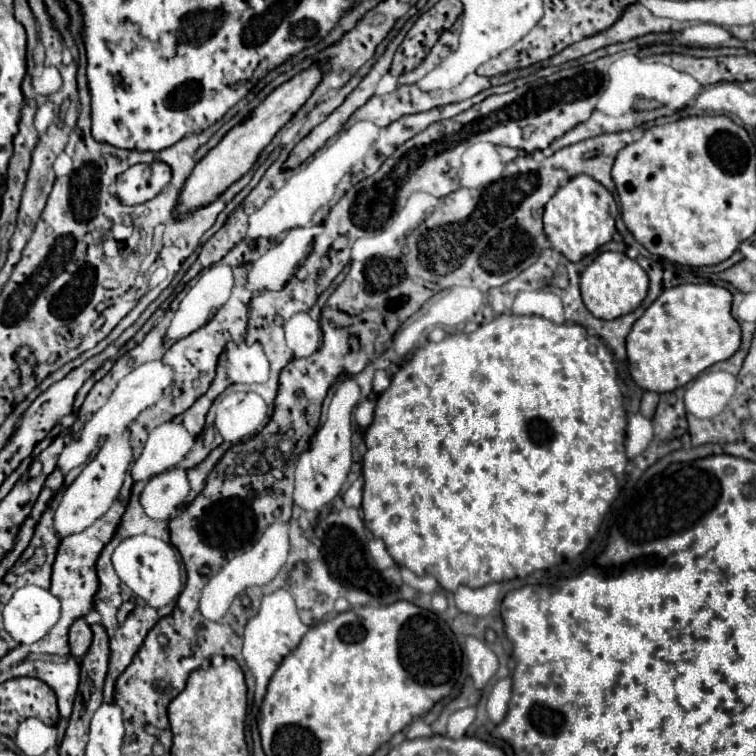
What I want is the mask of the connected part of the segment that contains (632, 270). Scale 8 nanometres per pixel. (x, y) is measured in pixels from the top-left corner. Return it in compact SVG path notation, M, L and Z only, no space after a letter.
M601 252L581 274L581 296L585 308L601 320L613 320L633 312L647 296L647 272L623 252Z

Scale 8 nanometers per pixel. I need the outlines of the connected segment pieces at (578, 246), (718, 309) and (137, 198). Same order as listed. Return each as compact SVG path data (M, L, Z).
M579 174L569 180L567 186L559 188L555 196L547 202L543 214L543 226L553 250L561 252L567 260L579 262L581 258L593 254L603 244L613 240L615 234L617 204L607 188L587 174Z
M679 284L663 290L627 336L629 372L637 386L651 392L673 392L705 368L731 358L741 346L741 326L731 316L733 296L715 284Z
M165 162L135 164L117 178L117 196L123 204L141 204L157 196L169 182L171 168Z

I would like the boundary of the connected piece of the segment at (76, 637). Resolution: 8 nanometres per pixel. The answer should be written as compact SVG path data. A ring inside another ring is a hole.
M77 618L69 630L69 644L71 644L71 654L75 658L83 658L87 654L87 648L91 646L93 632L85 618Z

